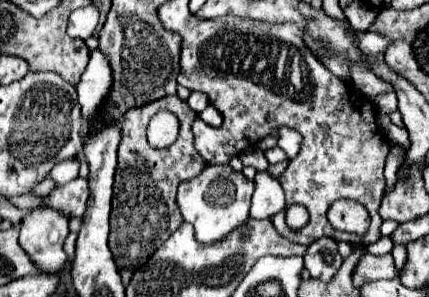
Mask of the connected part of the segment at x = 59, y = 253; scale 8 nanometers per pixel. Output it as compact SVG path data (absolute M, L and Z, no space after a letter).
M32 209L20 223L20 247L40 273L58 275L68 257L62 249L68 219L54 209Z

